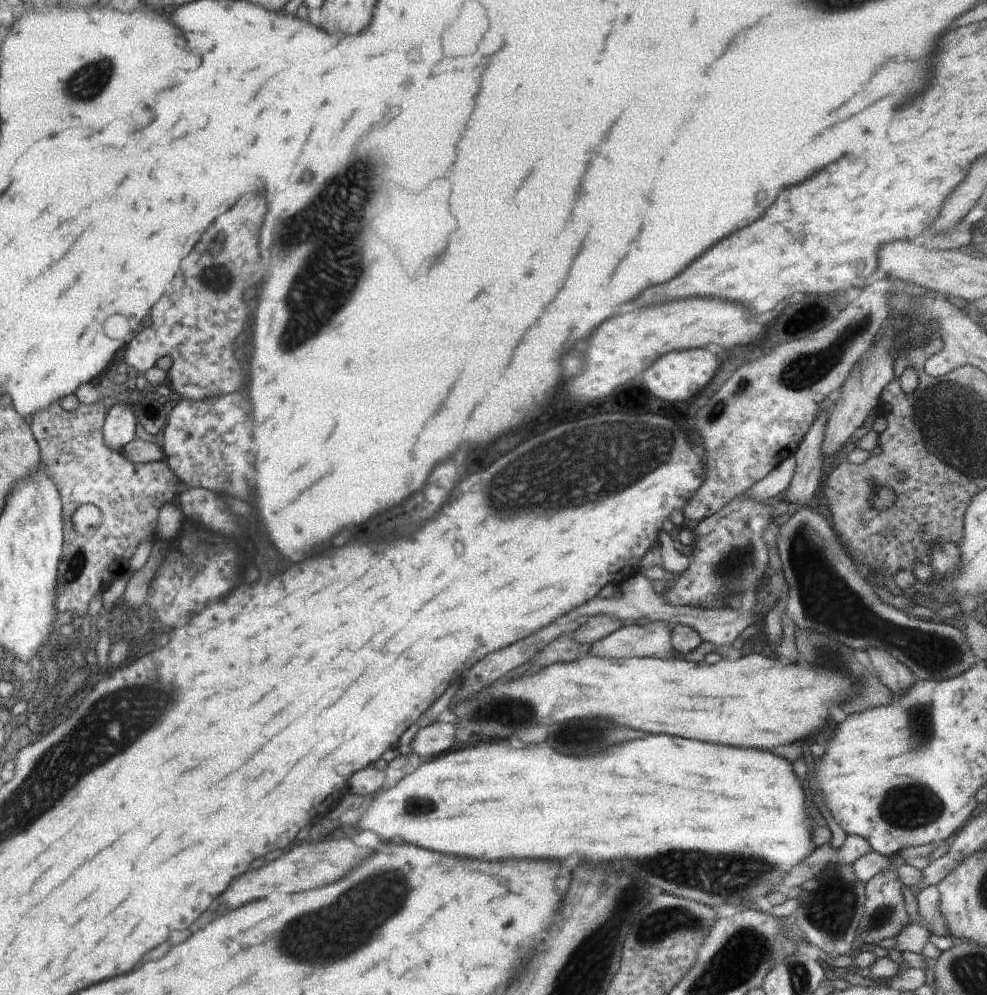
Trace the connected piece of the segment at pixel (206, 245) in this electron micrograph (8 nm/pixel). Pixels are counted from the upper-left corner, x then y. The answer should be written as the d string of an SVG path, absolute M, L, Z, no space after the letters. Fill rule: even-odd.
M244 194L234 208L218 216L202 234L192 252L182 260L162 298L154 304L154 310L150 310L152 324L128 342L124 362L132 373L144 373L158 358L168 356L172 360L167 374L170 384L184 401L216 398L238 392L244 386L246 370L234 358L232 344L248 320L242 294L258 282L257 244L266 212L266 198Z

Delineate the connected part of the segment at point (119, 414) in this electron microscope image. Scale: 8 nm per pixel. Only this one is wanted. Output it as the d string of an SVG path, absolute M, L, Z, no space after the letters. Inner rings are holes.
M134 400L112 401L106 416L106 428L102 430L103 442L111 451L121 451L136 435L134 410L130 402Z

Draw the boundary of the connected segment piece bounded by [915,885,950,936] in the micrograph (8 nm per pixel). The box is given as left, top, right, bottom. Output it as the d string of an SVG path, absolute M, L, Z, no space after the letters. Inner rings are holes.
M928 885L916 894L918 912L929 930L929 934L936 936L950 936L949 930L943 921L941 910L939 909L939 890L937 885Z

